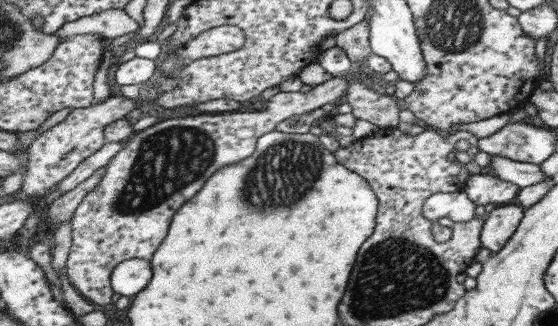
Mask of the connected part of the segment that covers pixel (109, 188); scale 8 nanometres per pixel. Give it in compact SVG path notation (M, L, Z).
M368 58L356 64L350 74L333 77L305 94L277 93L261 112L248 110L171 118L133 134L130 143L107 164L104 178L83 199L73 216L73 240L66 274L77 292L99 305L114 302L112 275L115 267L132 258L152 260L169 233L175 213L215 172L251 158L261 136L275 131L283 120L300 117L315 108L338 105L347 98L354 77L371 77Z

